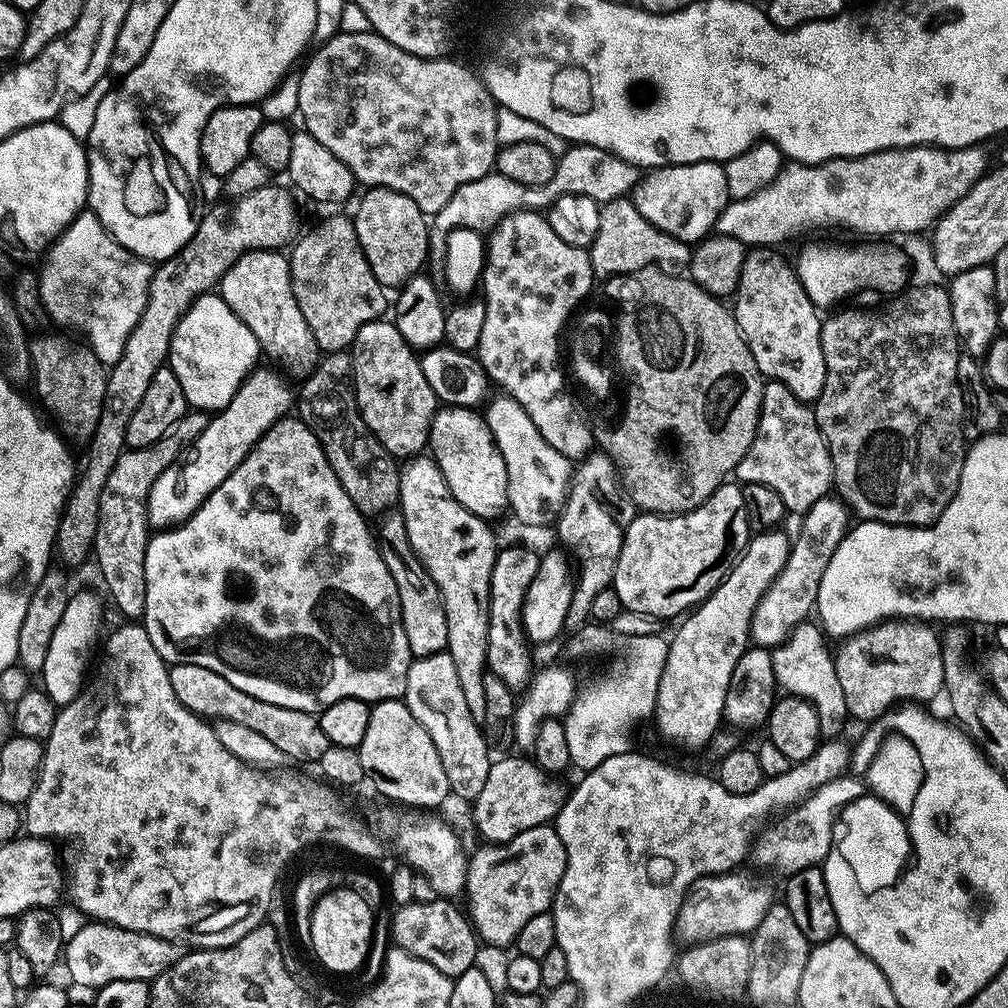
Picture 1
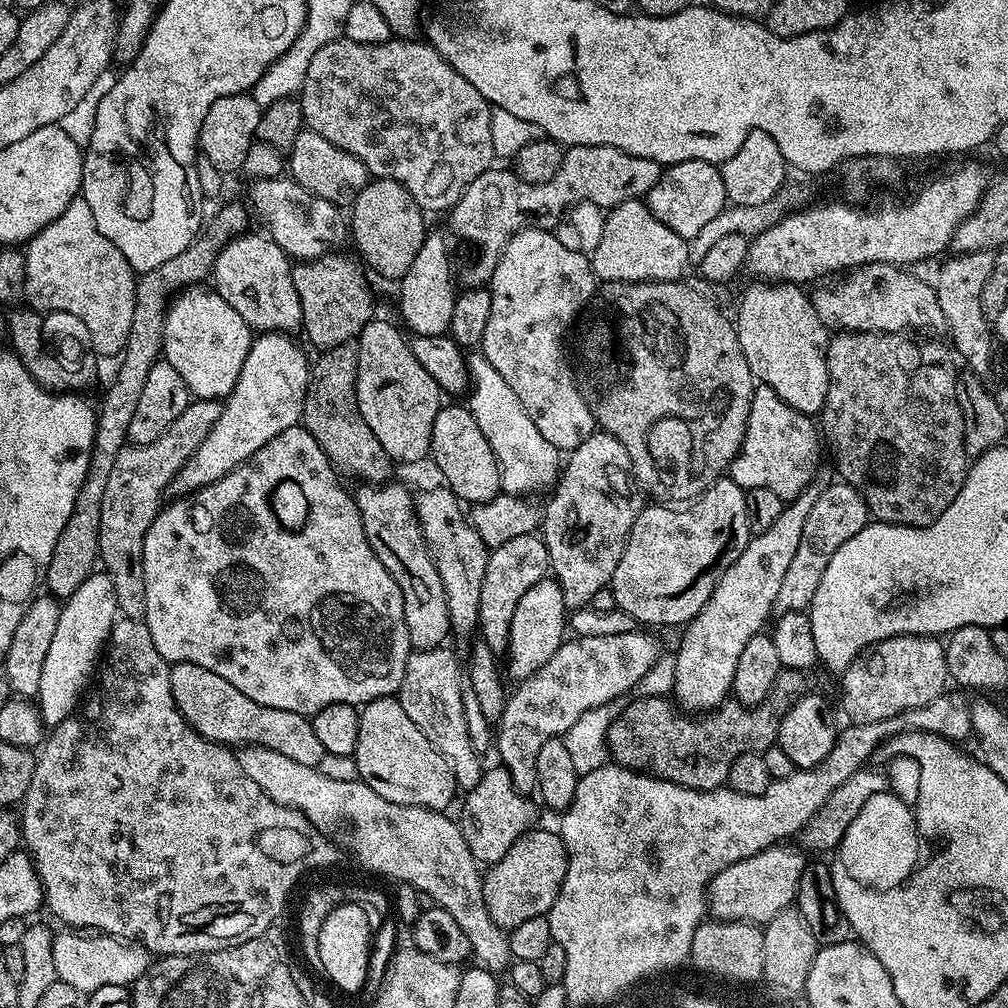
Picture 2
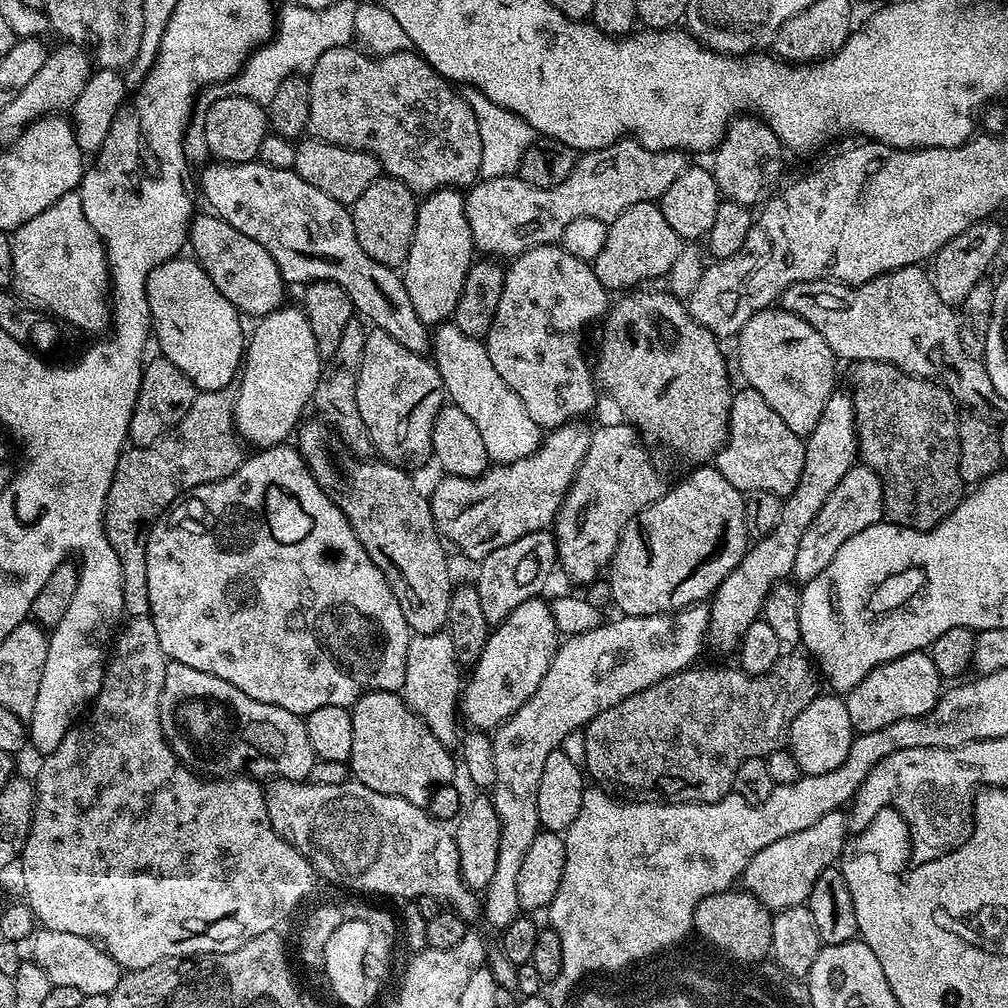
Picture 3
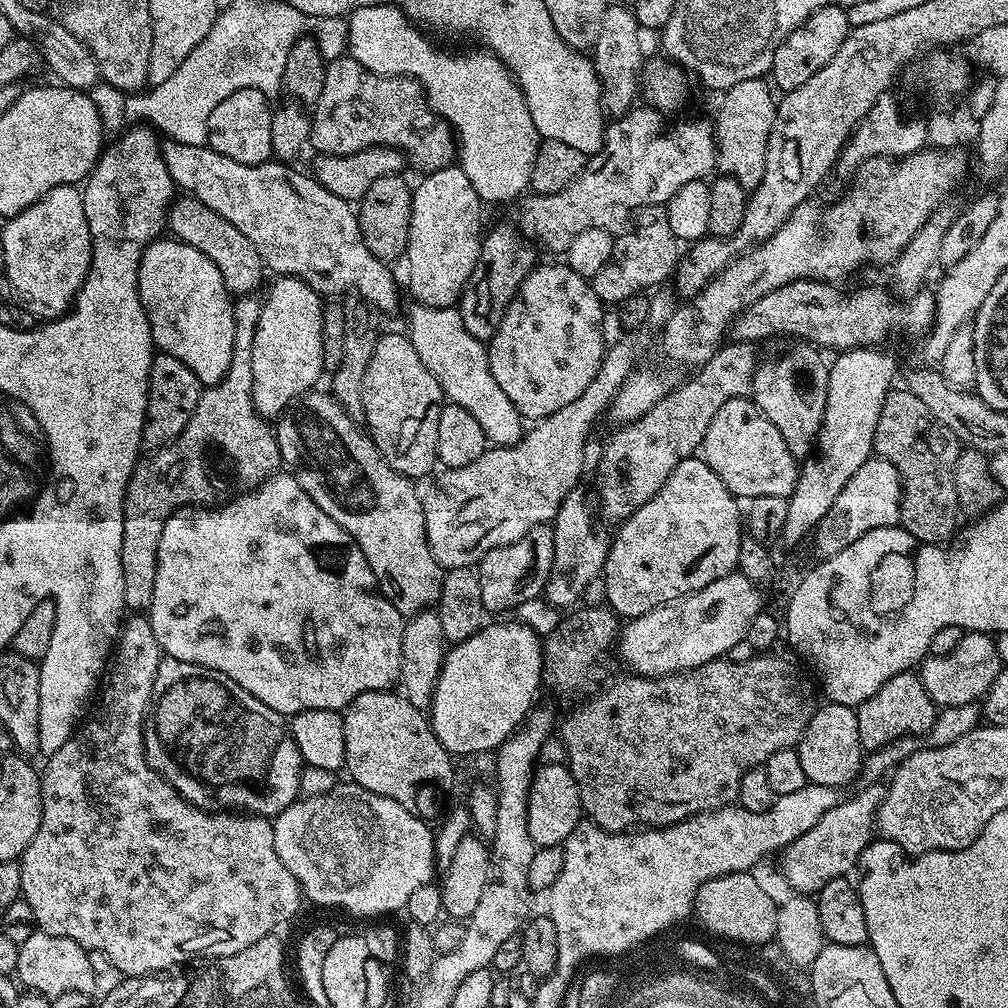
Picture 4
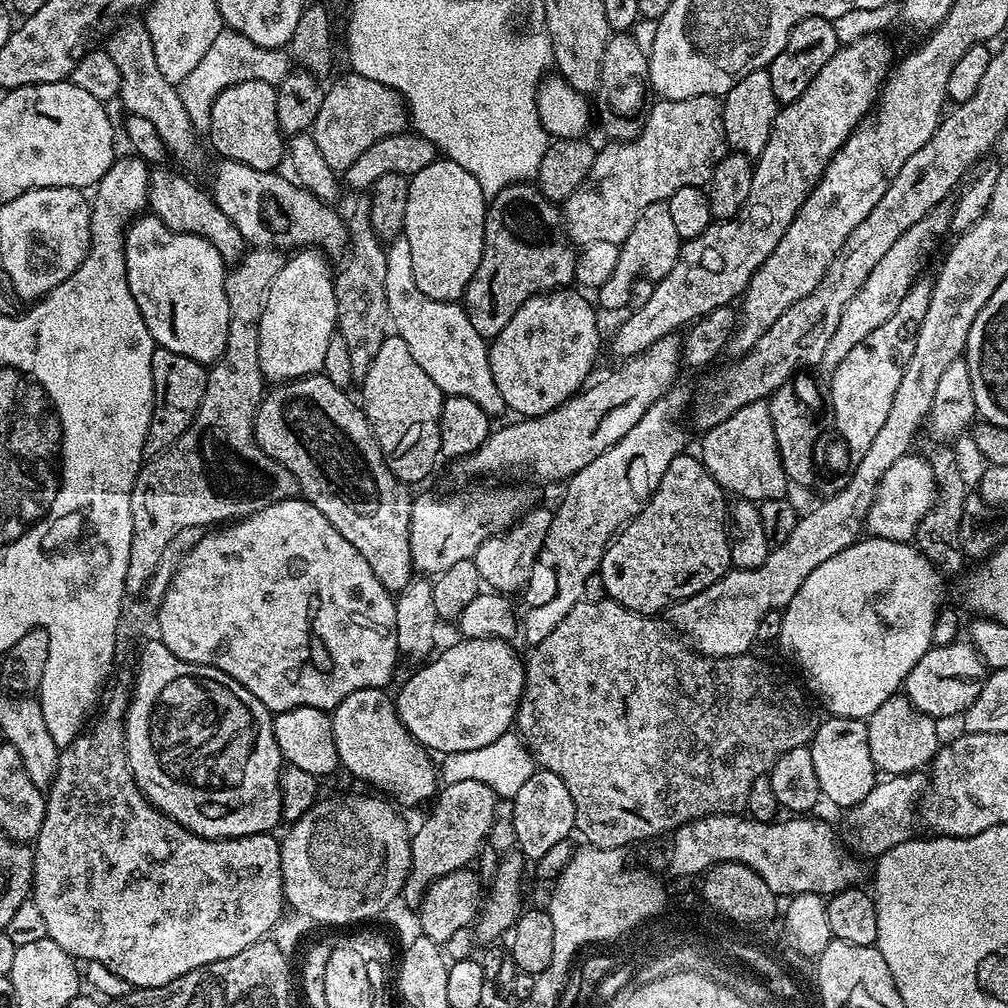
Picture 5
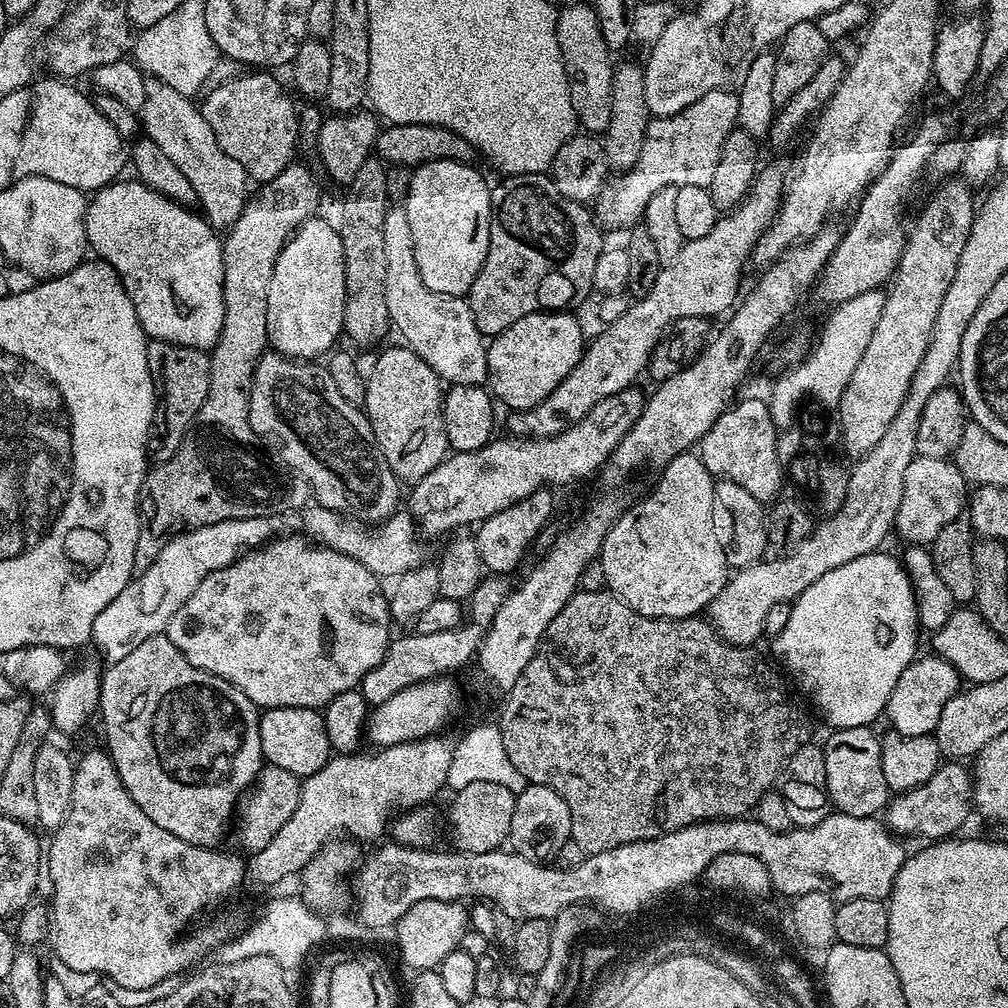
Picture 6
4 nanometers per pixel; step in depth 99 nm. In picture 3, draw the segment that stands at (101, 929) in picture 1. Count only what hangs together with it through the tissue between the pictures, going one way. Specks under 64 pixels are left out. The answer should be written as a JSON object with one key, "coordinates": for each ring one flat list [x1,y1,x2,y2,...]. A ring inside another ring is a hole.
{"coordinates":[[40,928,30,941,31,959,42,970,46,970,46,978,58,986,75,986,82,990,84,996,102,994,108,996,116,989,122,975,120,965,114,962,110,953,95,940,88,940,78,934,62,934,62,930]]}

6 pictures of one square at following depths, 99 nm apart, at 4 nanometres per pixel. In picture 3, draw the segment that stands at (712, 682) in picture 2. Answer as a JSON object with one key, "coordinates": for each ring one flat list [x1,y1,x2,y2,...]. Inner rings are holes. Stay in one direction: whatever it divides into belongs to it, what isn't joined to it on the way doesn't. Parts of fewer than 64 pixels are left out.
{"coordinates":[[837,390,826,402,822,414,818,418,818,426,804,440,804,461,802,462,802,478,798,478,798,486,790,495,783,497,782,514,778,518,778,526,770,530,766,538,755,541,745,552,742,562,734,566,730,574,716,587,710,597,708,609,707,643,712,644,720,652,728,652,737,647,750,627,750,622,761,619,761,608,771,588,777,581,787,581,792,575,794,557,802,534,806,534,806,526,814,522,814,514,822,510,822,505,830,494,834,494,834,486,846,478,846,474,857,463,856,446,856,411,852,405,851,395,847,391]]}

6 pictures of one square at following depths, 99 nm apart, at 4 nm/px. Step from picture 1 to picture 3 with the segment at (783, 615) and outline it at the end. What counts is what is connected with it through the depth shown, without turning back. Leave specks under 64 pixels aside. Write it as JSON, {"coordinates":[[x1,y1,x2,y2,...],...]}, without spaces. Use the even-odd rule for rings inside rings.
{"coordinates":[[863,466,852,467,846,478,842,478,842,482,834,486,834,494,826,498,822,510,814,514,814,522,806,526,806,534,802,534,794,557,791,579,796,582,807,582,818,578,818,574,822,574,822,570,830,566,834,554,838,554,838,549,849,538,854,538,854,534,862,534,862,530,879,524,884,519,884,495,878,474]]}

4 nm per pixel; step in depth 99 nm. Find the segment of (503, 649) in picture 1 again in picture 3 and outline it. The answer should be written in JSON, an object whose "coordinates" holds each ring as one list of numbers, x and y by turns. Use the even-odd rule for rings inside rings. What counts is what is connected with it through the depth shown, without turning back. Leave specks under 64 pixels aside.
{"coordinates":[[548,530,526,534,526,538,518,538,518,542,510,542,510,546,502,546,479,561,480,573,474,579,474,585,486,622,490,626,501,624,507,616,514,614,514,610,518,610,518,606,522,606,522,602,539,597,548,575,552,568,554,572,557,564,556,538]]}

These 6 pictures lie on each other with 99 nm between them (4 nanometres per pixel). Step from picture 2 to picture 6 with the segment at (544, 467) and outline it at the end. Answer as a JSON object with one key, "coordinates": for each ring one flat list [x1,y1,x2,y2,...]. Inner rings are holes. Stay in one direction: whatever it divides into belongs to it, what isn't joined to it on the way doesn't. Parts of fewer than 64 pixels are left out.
{"coordinates":[[402,206,391,207,385,213,384,221,388,224,388,228,383,228,383,234,388,234,388,236,383,236,386,255,386,310,391,327,395,331,396,328,400,331,400,336,404,339,401,341,407,347,413,348,418,354,418,358,422,358,422,362,426,362,426,366,430,366,430,370,434,370,441,381,447,382,449,385,483,385,488,379,486,340,481,336,478,326,474,326,472,312,456,312,456,304,460,304,464,296,455,296,452,300,448,300,450,294,432,296,434,290,430,290,430,286,426,286,426,282,422,282,422,274,416,276,418,266,414,257,414,238,411,237,409,218]]}

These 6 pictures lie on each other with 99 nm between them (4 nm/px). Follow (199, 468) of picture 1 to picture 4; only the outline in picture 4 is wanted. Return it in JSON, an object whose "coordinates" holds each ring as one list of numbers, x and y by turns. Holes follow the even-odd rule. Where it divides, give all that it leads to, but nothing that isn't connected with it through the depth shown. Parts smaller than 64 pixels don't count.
{"coordinates":[[297,276,273,279,268,297,263,297,258,326,254,330,254,406,265,418,279,418,304,395,313,391,325,375,322,358,324,304,319,292]]}

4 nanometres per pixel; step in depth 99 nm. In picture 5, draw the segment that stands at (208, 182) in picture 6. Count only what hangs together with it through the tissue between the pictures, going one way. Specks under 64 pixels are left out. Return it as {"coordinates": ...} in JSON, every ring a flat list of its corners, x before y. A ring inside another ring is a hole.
{"coordinates":[[140,22,127,24,117,27,107,37,109,40,106,44,106,51,110,54,110,58,114,58,114,66,118,66,120,71,119,103,124,103,125,113,146,118,157,130,172,156,176,155,178,159,185,160,188,164,202,159,204,152,200,149,201,137,195,126,191,124,190,115,182,104,177,85,171,84,166,80,165,75,159,73,148,29]]}

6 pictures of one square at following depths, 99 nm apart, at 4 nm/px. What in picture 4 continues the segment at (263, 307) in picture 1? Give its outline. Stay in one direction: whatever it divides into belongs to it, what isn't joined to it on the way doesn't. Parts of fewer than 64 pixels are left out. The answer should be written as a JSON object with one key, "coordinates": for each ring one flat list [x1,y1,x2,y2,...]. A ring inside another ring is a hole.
{"coordinates":[[180,194,173,199,172,207,168,209,166,228,175,239,194,246,194,250,202,250,202,254,206,254,206,258,210,258,210,262,218,266,218,274,222,274,222,282,229,293,251,293,266,275,265,264,260,260,253,243,237,227,222,218,221,214,216,214,192,195]]}

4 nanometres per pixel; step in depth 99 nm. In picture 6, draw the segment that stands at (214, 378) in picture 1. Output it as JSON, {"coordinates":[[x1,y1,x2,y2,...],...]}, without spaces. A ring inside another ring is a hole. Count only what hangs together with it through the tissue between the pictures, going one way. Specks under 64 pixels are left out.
{"coordinates":[[131,179,107,184,88,200,84,225,89,249,114,266,120,275,126,294,130,294,130,302,134,302,134,314,145,336,178,346,211,350,222,334,224,321,224,245,221,237,203,215,196,213,195,216,191,207,175,204,167,196,147,188,139,179]]}

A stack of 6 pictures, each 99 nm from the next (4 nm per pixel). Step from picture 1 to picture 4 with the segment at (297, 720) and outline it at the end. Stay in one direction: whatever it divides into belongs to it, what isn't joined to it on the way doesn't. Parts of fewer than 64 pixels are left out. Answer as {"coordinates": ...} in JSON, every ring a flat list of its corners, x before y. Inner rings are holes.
{"coordinates":[[173,656,161,659,158,674,154,678,150,715,147,717,144,729,144,757,148,759,149,766,159,776,166,778,166,782,170,782,170,786,174,786,174,790,178,790,178,794,182,798,186,798,186,802,205,810,239,810,244,814,275,818,279,812,286,810,286,806,293,804,300,796,302,761,298,746,292,737,289,721,279,712,270,710,270,706,258,702,258,698,254,698,254,694,242,690,242,686,238,686,238,682,234,682,234,678,226,678,226,674,222,674,218,670,210,670,206,666,198,666,194,662,182,662]]}

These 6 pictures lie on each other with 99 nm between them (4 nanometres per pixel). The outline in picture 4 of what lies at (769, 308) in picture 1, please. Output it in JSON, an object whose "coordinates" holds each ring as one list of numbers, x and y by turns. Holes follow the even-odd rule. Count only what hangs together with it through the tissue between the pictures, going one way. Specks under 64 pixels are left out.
{"coordinates":[[811,343,797,344,800,345,790,349,785,356,776,356,765,364,763,361,757,367,752,379,750,399,756,403,756,408,763,416,770,418,770,422,778,426,782,438,786,438,786,446,790,446,790,454,804,458,813,451,824,417,828,393,828,364]]}

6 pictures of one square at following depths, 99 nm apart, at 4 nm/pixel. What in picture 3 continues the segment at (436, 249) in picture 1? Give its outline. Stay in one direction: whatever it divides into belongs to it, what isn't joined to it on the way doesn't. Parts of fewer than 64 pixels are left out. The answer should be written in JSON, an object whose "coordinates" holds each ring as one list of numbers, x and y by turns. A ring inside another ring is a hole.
{"coordinates":[[635,138,616,140,605,148,595,148,592,152,583,153,577,159,574,170,570,170,570,178,553,188,530,186,530,182,513,174,502,178,477,179,476,183,467,189,464,197,466,222,470,222,472,243,477,253,488,258,515,258,526,250,537,248,543,244,555,244,560,241,566,226,574,222,574,218,598,218,611,222,618,218,630,206,659,201,666,190,670,190,670,182,684,173,686,167,685,153,655,152,642,146]]}

